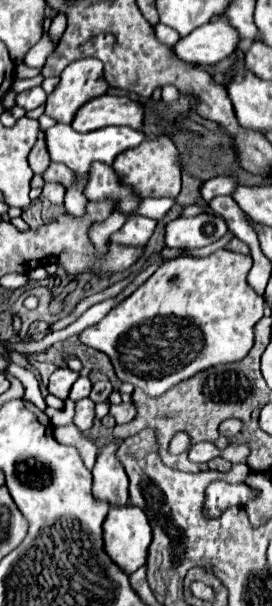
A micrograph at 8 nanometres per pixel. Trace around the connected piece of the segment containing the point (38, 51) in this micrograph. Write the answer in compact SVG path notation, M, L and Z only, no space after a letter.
M46 32L42 36L42 40L33 46L24 57L24 64L30 66L30 68L42 68L48 60L48 56L58 48L58 42L52 40L50 32Z

